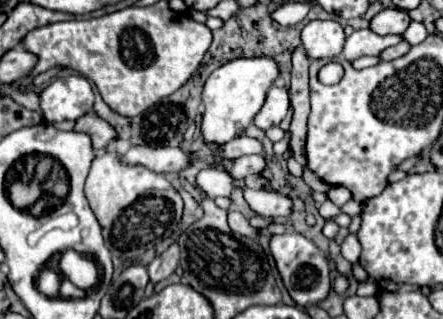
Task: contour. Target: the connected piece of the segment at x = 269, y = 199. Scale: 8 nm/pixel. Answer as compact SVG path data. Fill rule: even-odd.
M245 188L245 200L263 218L277 218L277 216L289 218L293 212L293 200L279 192L263 192L263 190Z

